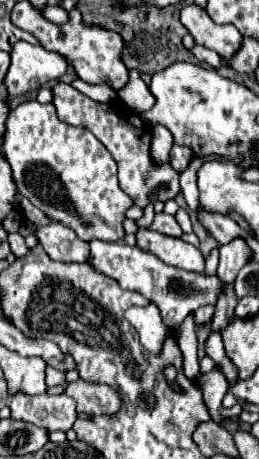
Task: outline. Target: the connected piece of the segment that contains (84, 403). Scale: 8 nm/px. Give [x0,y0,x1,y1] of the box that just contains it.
[66,380,120,414]

